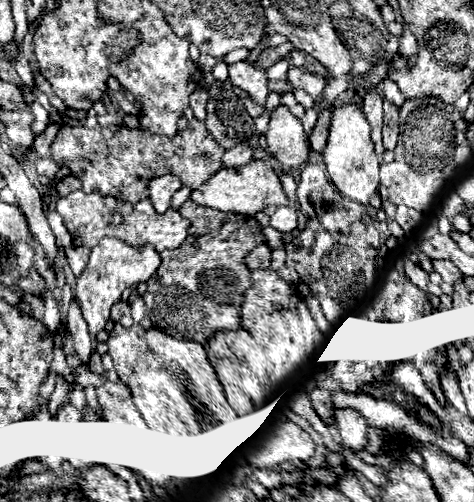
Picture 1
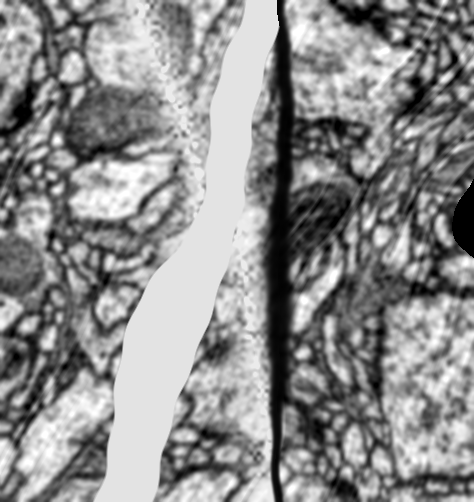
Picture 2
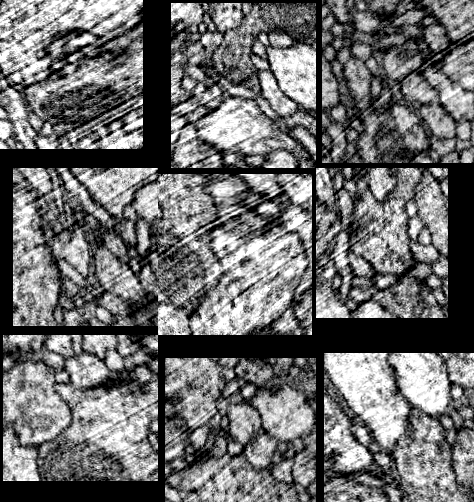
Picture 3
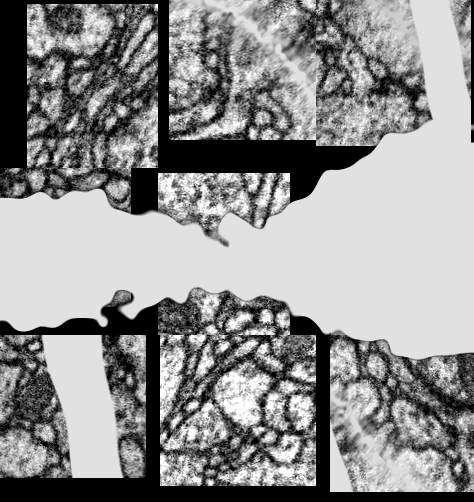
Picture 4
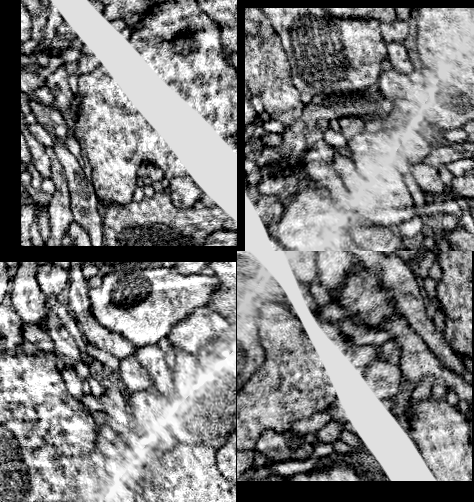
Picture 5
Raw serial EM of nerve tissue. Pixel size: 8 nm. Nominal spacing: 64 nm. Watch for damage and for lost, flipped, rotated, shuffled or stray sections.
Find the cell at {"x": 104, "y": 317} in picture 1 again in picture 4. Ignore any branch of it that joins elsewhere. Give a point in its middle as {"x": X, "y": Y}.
{"x": 51, "y": 75}

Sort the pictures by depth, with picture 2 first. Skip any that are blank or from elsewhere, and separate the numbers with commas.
2, 3, 5, 4, 1

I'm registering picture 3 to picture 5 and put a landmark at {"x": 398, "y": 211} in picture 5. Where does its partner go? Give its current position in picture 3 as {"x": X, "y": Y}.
{"x": 330, "y": 98}

